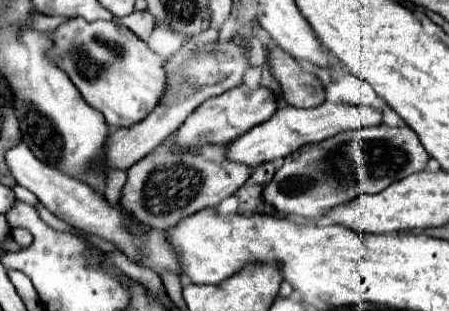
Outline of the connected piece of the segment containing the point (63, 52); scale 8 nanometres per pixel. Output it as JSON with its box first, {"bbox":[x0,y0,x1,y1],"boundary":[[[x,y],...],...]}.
{"bbox":[50,17,166,127],"boundary":[[[74,17],[62,23],[56,31],[52,31],[52,41],[54,47],[50,51],[50,57],[56,59],[58,67],[62,67],[68,73],[72,83],[82,93],[84,101],[104,115],[110,127],[130,127],[142,121],[146,115],[152,113],[152,109],[162,99],[162,93],[166,91],[166,59],[154,53],[140,37],[134,37],[134,33],[130,33],[130,29],[126,29],[124,25],[116,25],[114,21],[88,23],[82,17]]]}

